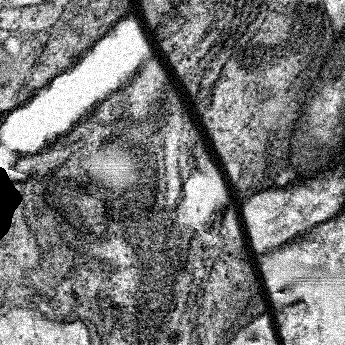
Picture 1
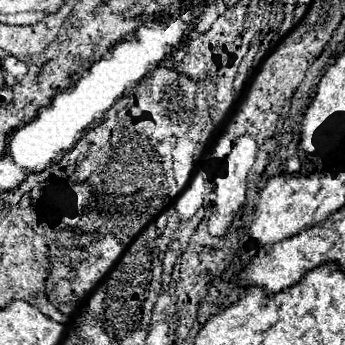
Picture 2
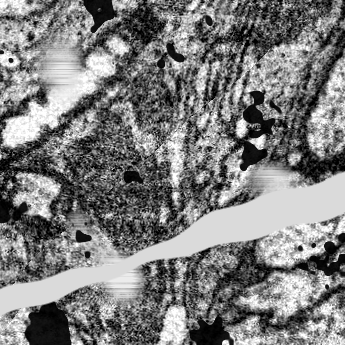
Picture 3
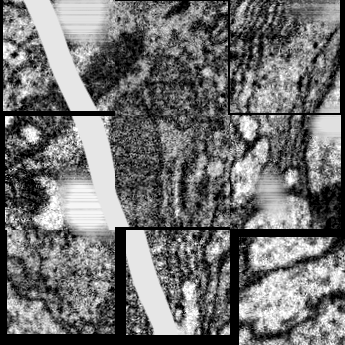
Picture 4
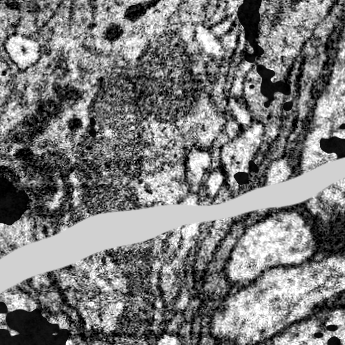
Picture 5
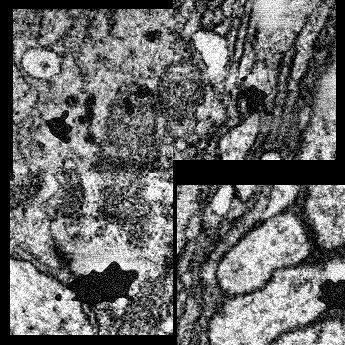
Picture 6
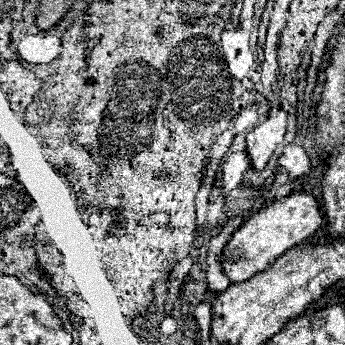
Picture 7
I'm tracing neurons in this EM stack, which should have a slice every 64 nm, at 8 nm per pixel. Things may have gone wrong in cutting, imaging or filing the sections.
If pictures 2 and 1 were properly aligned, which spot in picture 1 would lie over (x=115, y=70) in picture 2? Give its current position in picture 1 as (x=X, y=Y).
(x=120, y=47)

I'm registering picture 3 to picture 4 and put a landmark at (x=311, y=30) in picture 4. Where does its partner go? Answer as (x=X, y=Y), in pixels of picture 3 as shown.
(x=308, y=21)

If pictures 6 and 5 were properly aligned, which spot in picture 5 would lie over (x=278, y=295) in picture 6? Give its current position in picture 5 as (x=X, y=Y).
(x=277, y=291)

